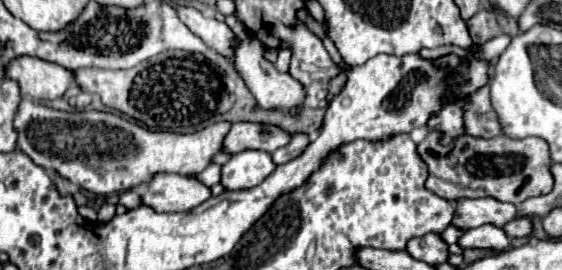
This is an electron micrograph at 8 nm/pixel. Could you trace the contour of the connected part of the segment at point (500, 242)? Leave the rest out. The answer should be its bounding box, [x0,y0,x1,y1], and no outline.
[458,224,512,252]

